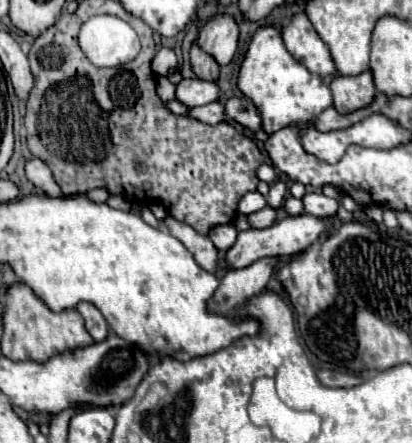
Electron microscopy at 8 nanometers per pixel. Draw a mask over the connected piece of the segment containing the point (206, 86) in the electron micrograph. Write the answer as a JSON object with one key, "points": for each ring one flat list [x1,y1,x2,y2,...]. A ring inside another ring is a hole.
{"points":[[183,79,175,89,175,99,185,107,197,107,213,103,219,97,217,83,205,83,199,79]]}

